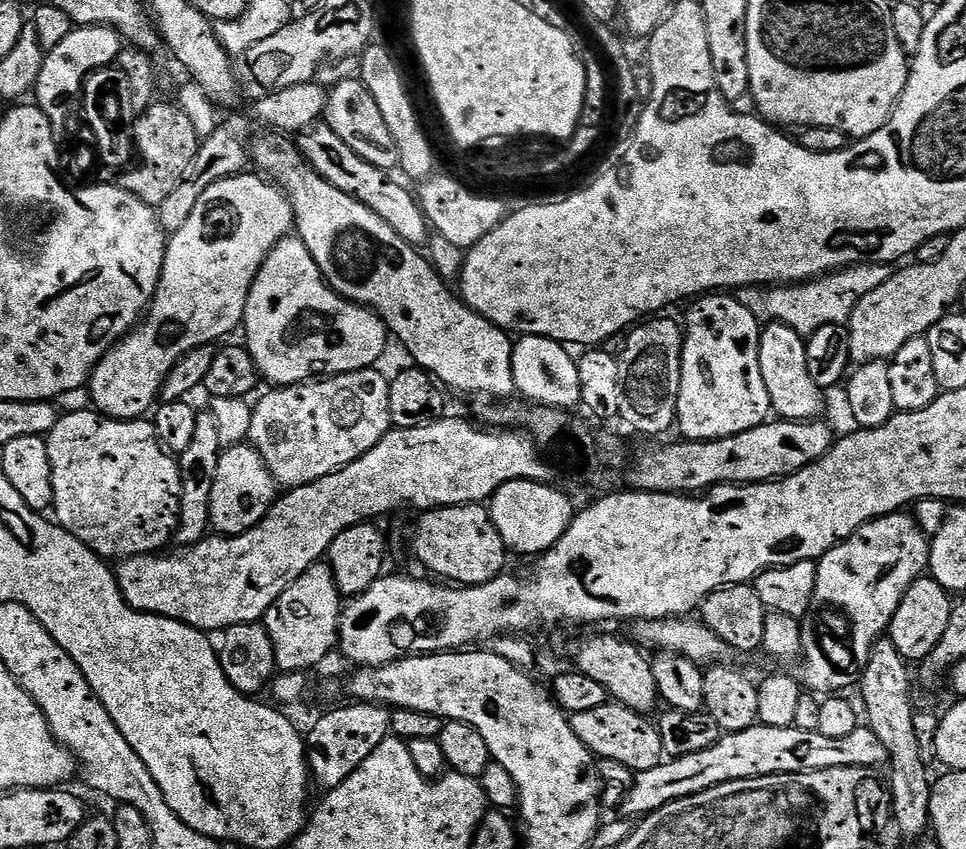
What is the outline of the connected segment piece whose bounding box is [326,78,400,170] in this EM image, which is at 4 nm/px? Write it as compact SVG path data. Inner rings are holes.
M347 78L331 85L328 92L328 110L326 123L358 158L366 158L370 166L378 166L385 170L392 170L400 163L398 146L394 146L394 138L390 129L382 119L382 110L378 110L378 102L374 102L374 94L366 90L366 86L359 78Z

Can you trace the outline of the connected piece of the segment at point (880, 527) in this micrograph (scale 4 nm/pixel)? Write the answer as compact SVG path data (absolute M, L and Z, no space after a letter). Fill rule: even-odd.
M901 510L892 512L888 516L880 516L877 520L872 520L868 524L862 525L854 535L846 538L842 543L834 545L826 555L820 557L816 566L816 582L814 584L814 594L812 595L812 607L808 615L803 617L800 625L800 652L802 657L804 656L804 661L800 664L798 679L809 693L840 694L845 691L843 688L848 688L851 684L853 687L859 681L860 675L866 670L866 662L870 658L870 650L891 629L892 619L902 602L902 598L906 594L906 590L910 590L912 583L921 579L928 572L928 555L931 549L930 538L918 526L915 515Z

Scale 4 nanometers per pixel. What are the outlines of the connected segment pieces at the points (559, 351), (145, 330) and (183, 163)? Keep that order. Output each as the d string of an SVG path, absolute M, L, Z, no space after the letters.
M520 336L512 345L512 373L516 383L516 392L524 395L525 401L542 408L563 408L572 410L575 404L581 403L579 366L577 357L571 356L569 349L558 340L548 336Z
M248 175L231 176L214 182L214 186L210 186L210 190L198 198L198 206L194 206L194 211L190 213L190 219L182 226L182 230L168 236L168 249L160 281L142 322L112 345L92 371L92 379L87 383L92 392L91 407L101 416L115 420L139 420L147 417L160 400L160 391L170 370L174 370L182 357L198 346L215 345L216 340L230 335L235 328L237 331L243 325L248 291L252 288L262 262L266 262L268 252L274 250L280 240L285 240L294 228L292 207L283 191L263 175Z
M153 102L148 111L135 122L135 147L138 149L140 165L129 167L118 180L120 187L137 196L149 206L166 202L166 197L184 180L186 169L198 154L201 138L194 132L193 123L179 104Z

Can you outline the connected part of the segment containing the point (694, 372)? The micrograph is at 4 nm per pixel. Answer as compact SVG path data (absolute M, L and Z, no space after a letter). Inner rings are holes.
M705 294L682 320L682 374L676 424L685 441L721 440L765 423L772 412L770 394L758 367L761 321L732 294Z

